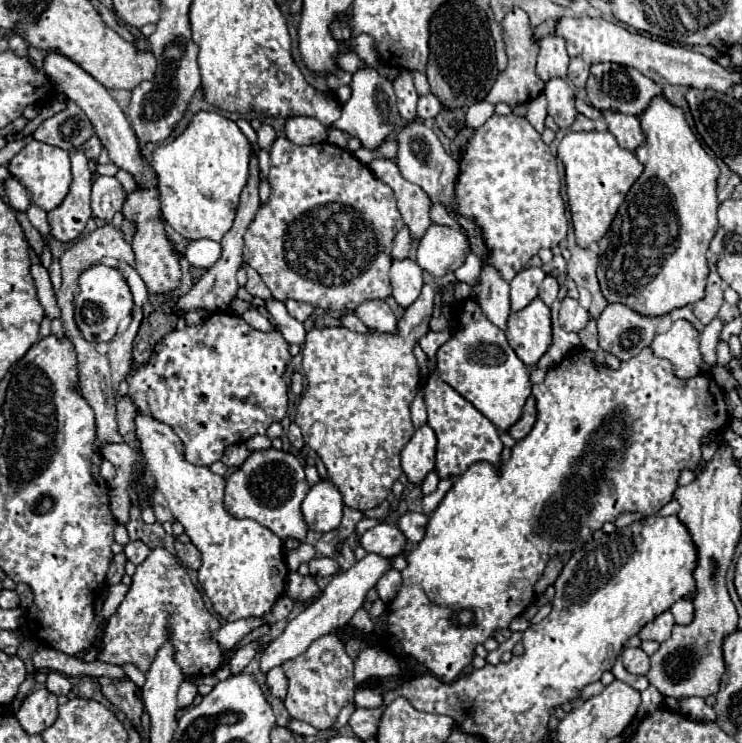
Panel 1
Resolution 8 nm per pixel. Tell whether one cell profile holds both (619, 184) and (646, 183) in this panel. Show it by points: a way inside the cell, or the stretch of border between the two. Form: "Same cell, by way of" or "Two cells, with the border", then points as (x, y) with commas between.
Two cells, with the border (603, 236), (609, 231), (618, 209), (625, 201), (625, 196), (629, 193), (631, 186), (643, 173), (644, 164), (637, 160), (634, 151)

